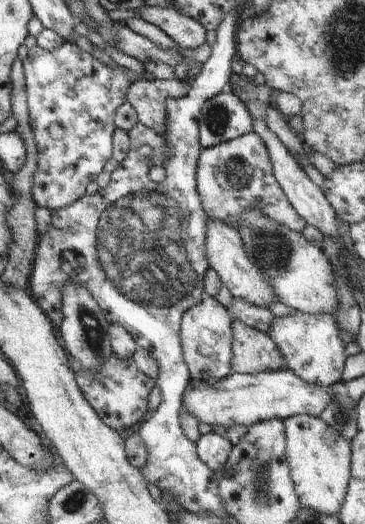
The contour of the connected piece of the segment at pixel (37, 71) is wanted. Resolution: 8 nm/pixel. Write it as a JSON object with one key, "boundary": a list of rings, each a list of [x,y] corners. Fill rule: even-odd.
{"boundary":[[[65,43],[57,50],[50,51],[35,45],[28,49],[28,55],[23,60],[24,71],[26,76],[26,85],[28,92],[28,103],[30,106],[31,124],[35,133],[37,146],[39,149],[38,158],[38,171],[34,178],[33,194],[38,206],[43,206],[47,209],[56,210],[71,206],[74,202],[77,202],[80,198],[83,198],[87,192],[87,186],[97,180],[97,176],[105,170],[105,164],[109,162],[109,158],[114,156],[114,138],[118,126],[116,125],[116,114],[119,110],[119,106],[123,106],[128,101],[128,90],[132,88],[134,82],[128,77],[128,74],[124,74],[123,71],[115,70],[113,67],[107,66],[101,59],[98,59],[95,55],[85,52],[76,46],[75,43]],[[53,122],[59,123],[64,128],[64,134],[62,139],[55,140],[51,134],[49,134],[49,126]]]}

